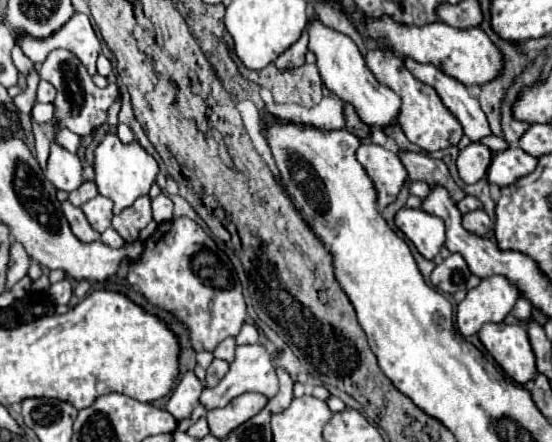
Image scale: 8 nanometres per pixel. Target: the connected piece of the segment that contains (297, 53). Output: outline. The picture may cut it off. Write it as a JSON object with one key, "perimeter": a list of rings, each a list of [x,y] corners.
{"perimeter":[[[304,31],[302,37],[274,61],[274,65],[276,65],[280,71],[296,69],[296,67],[304,65],[304,55],[306,55],[306,51],[308,51],[308,33]]]}

